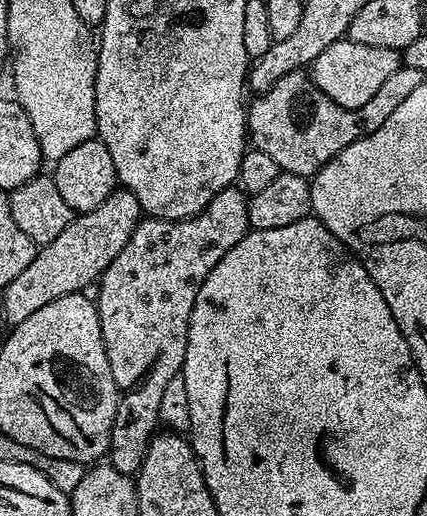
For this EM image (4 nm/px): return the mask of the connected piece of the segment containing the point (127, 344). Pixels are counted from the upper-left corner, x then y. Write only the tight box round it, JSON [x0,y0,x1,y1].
[95,188,249,476]

